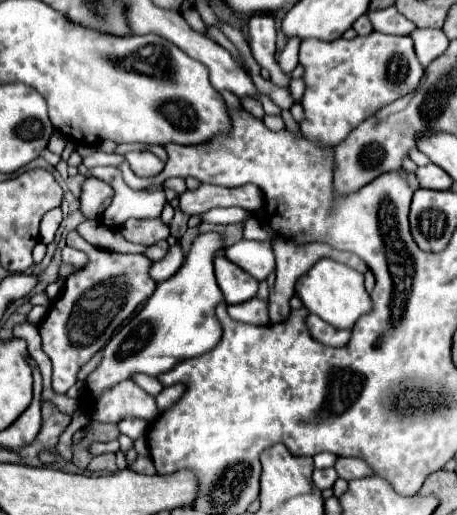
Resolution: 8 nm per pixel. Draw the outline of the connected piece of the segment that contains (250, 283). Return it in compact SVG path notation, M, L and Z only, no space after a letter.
M223 254L215 258L215 276L227 304L241 304L257 294L259 282L251 278L251 274L229 262Z

